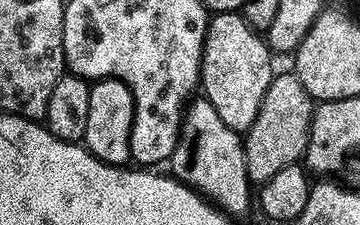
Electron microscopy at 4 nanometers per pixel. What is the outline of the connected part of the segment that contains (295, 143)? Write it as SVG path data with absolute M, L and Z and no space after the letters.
M295 73L273 74L266 89L266 97L262 97L258 115L254 117L254 123L243 136L249 184L259 185L270 181L270 177L274 177L278 169L286 169L286 165L300 163L303 160L313 110L312 95L306 93L302 81Z

